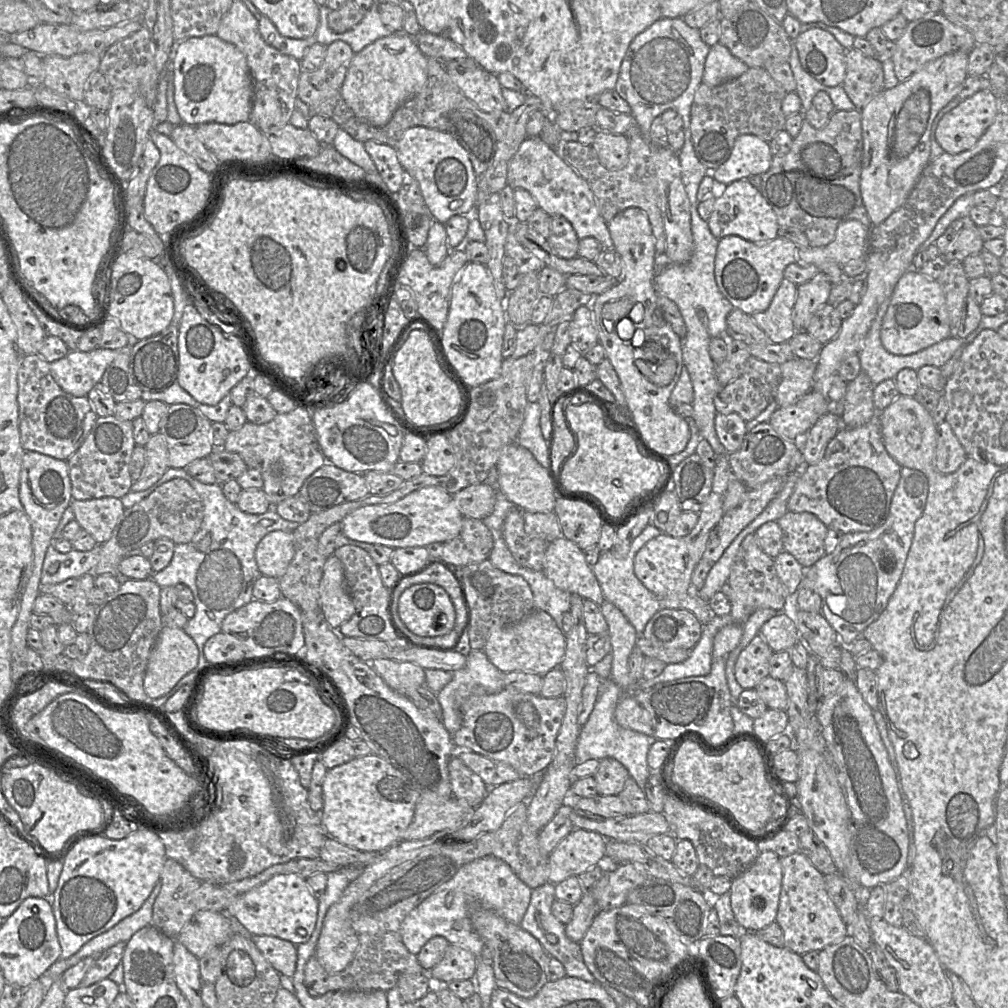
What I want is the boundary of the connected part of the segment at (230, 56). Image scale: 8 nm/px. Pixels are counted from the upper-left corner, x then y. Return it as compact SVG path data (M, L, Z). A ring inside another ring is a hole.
M216 35L192 37L173 45L169 53L173 67L174 102L184 124L199 126L203 123L236 124L248 121L252 109L253 80L246 56L235 45Z

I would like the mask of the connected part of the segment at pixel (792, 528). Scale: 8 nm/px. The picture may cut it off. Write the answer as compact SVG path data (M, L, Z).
M787 511L777 523L783 532L783 551L793 555L804 568L813 566L826 555L825 538L829 529L814 514Z

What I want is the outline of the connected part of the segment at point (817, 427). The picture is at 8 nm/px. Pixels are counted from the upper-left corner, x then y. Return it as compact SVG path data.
M826 413L818 419L805 434L806 440L802 449L807 465L819 463L825 455L829 442L842 429L842 421L834 413Z

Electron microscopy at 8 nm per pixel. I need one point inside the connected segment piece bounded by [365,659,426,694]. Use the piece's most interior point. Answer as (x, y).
(398, 675)

